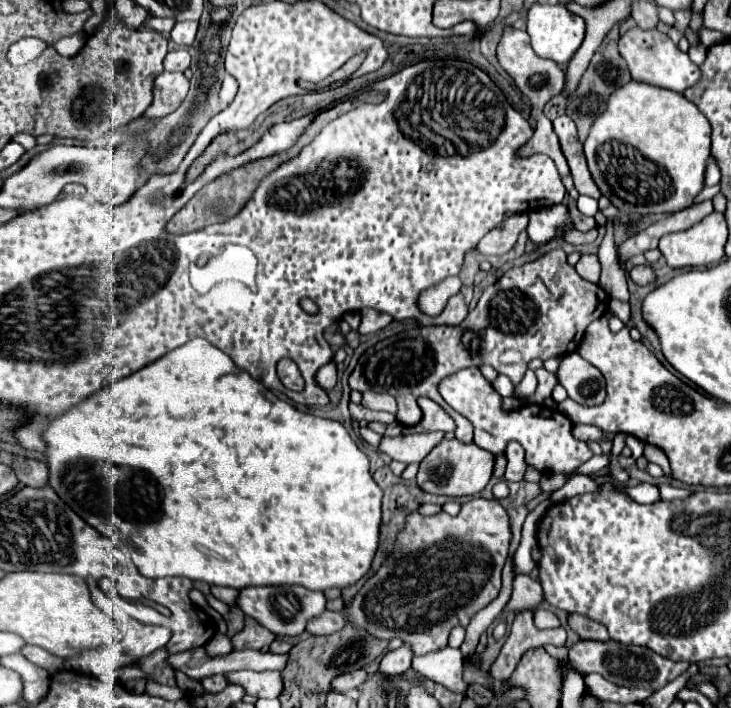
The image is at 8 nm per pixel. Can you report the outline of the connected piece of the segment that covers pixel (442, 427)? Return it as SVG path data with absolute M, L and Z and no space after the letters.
M420 397L418 405L422 409L422 419L412 427L404 427L404 433L430 433L430 431L450 433L456 427L454 421L432 399Z

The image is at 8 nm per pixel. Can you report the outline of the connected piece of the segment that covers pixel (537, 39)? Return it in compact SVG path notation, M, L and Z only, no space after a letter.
M536 3L528 11L528 35L532 39L532 47L540 57L556 61L560 67L572 59L572 55L578 51L578 47L584 41L584 19L570 13L562 3L558 5L542 5Z

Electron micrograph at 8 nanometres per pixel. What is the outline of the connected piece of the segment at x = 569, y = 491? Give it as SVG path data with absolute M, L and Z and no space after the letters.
M576 475L572 477L562 489L554 491L550 497L554 503L562 503L566 499L572 499L576 495L582 495L582 493L598 493L600 491L600 485L592 479L592 477L584 477L584 475Z

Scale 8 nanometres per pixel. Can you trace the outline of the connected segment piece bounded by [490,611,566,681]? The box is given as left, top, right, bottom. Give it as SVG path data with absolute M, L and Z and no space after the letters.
M520 611L514 617L510 635L506 639L506 643L502 645L500 655L496 657L496 661L490 667L490 673L494 679L508 679L512 675L512 669L518 665L520 657L524 655L526 649L532 647L542 647L542 645L564 645L566 643L566 631L562 627L556 629L536 629L534 621L532 621L532 611Z

